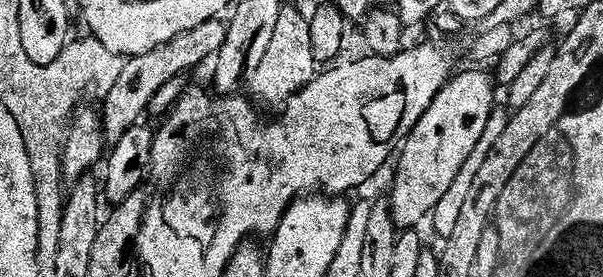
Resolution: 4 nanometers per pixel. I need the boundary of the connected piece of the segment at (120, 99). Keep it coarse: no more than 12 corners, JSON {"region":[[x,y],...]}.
{"region":[[205,21],[132,55],[102,96],[103,137],[114,145],[163,85],[214,60],[227,23]]}

